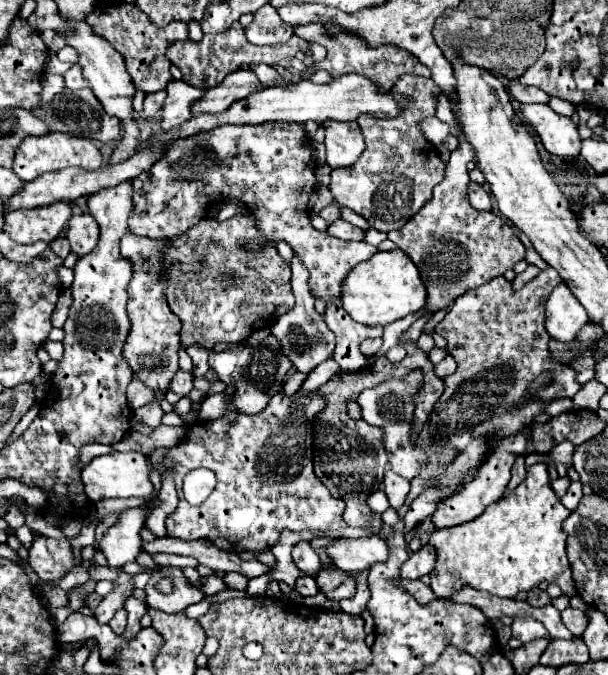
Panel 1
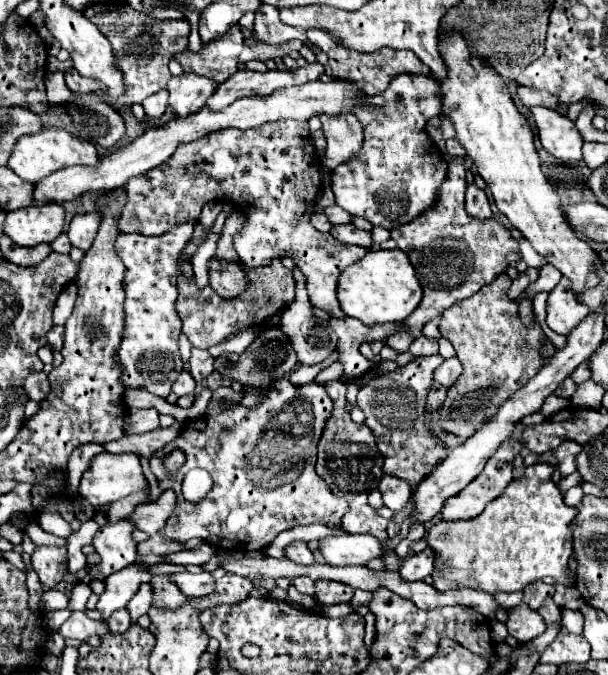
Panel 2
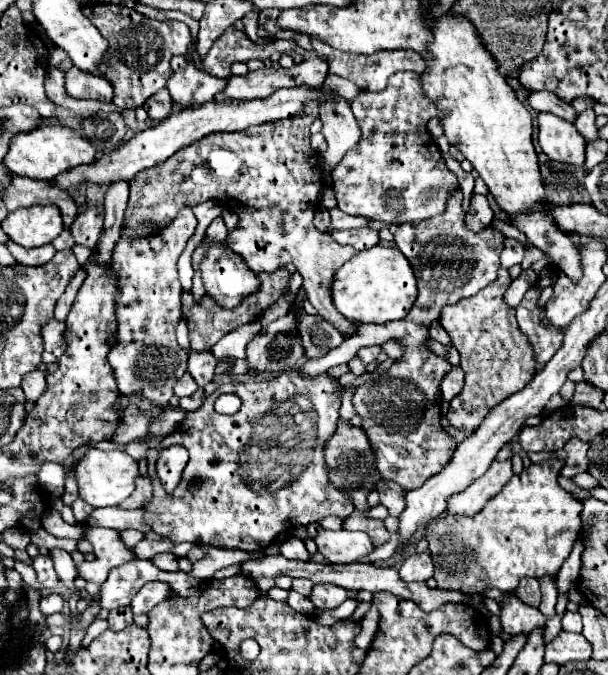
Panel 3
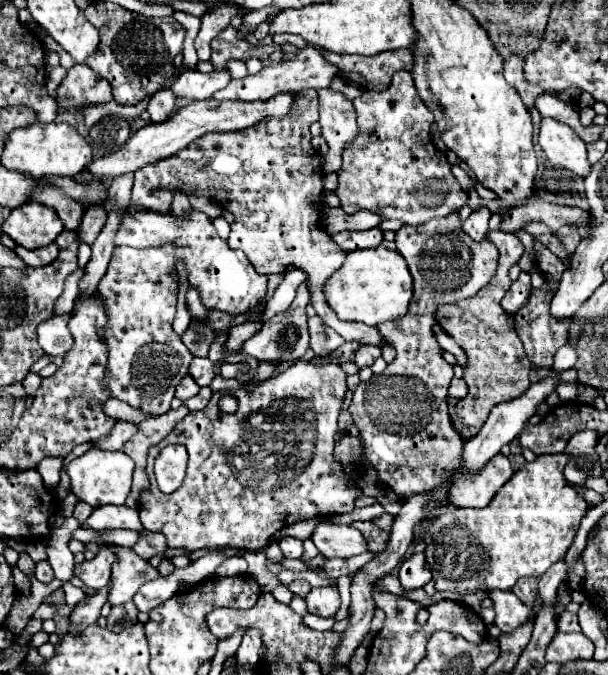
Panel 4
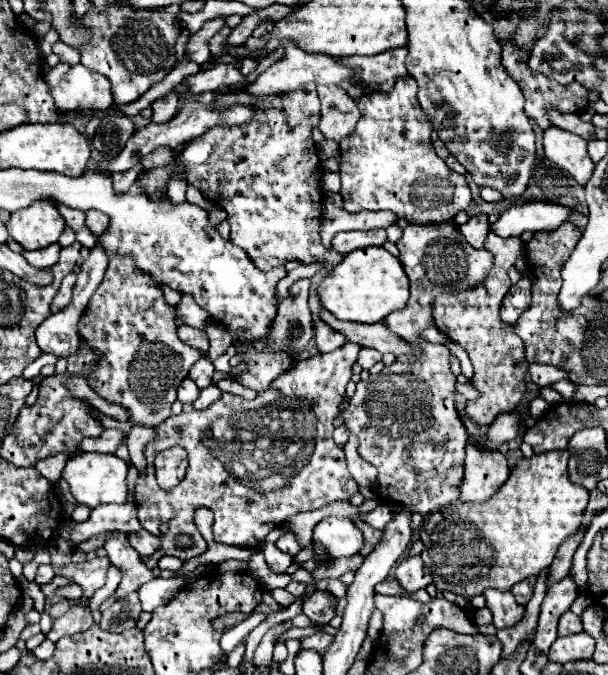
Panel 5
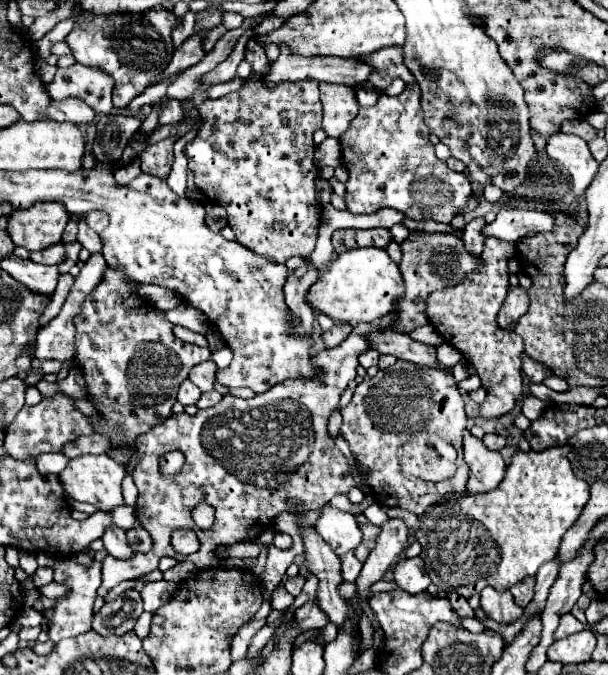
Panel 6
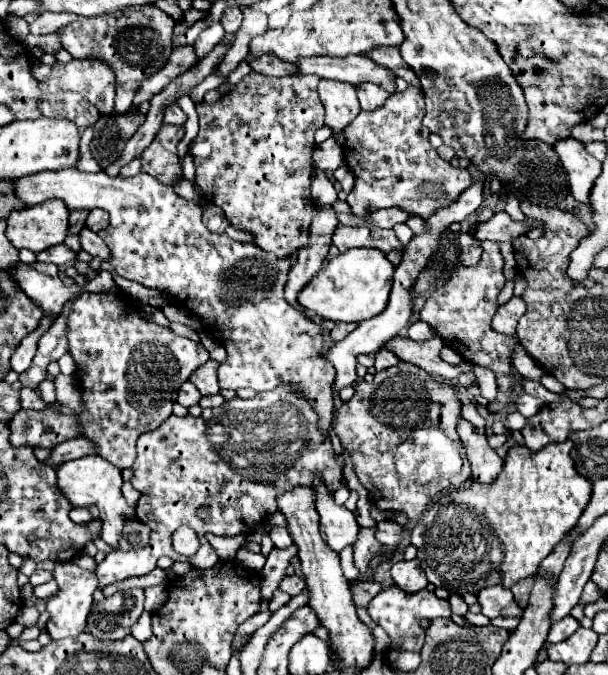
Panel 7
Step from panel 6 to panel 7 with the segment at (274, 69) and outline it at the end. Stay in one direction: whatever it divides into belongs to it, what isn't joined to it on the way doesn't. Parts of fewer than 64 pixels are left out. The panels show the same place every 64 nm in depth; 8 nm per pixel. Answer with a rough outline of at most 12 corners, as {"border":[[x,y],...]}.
{"border":[[314,56],[300,74],[354,86],[372,82],[390,94],[396,76],[368,56]]}

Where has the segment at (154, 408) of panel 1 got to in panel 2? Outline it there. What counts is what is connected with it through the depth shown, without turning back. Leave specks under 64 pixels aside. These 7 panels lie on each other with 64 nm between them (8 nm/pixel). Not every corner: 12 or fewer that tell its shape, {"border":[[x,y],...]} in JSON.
{"border":[[130,410],[126,434],[156,430],[156,410]]}

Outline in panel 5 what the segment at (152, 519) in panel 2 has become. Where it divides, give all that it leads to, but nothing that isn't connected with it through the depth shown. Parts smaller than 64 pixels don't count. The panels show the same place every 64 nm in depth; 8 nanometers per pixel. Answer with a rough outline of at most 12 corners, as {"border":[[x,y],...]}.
{"border":[[106,504],[74,522],[68,544],[102,532],[138,532],[136,504]]}

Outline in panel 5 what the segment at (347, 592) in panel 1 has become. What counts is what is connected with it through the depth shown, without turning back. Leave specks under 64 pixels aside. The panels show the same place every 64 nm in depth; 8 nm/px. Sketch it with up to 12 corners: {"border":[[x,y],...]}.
{"border":[[318,590],[304,598],[302,612],[316,626],[334,618],[332,594]]}

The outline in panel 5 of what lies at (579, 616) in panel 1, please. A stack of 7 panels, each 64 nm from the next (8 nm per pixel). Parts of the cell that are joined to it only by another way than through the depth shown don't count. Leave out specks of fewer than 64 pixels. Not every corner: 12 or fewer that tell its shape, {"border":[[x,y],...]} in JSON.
{"border":[[564,612],[558,624],[558,636],[582,632],[582,620]]}

